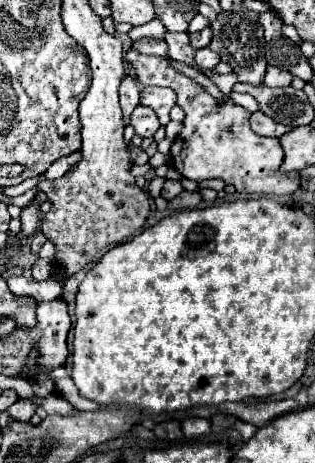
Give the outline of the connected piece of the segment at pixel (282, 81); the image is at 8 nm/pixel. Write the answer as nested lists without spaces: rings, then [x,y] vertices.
[[[269,65],[265,79],[263,79],[263,85],[267,85],[267,87],[289,87],[291,79],[293,79],[293,75],[289,75],[289,71]]]

